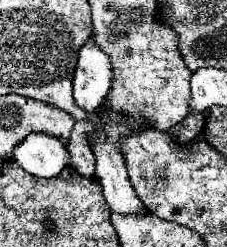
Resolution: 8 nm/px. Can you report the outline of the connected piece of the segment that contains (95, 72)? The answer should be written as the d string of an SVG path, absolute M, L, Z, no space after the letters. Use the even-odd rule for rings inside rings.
M89 39L79 49L79 63L73 77L73 97L83 111L95 111L101 107L111 87L111 61L109 57Z

